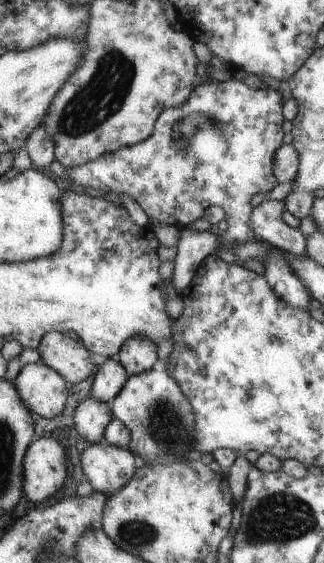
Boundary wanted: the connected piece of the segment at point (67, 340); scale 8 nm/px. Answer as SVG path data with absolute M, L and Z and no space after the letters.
M59 331L48 332L41 341L37 349L41 361L47 363L51 368L58 370L72 385L87 380L93 373L98 371L98 368L93 362L93 353L85 346L85 343L78 337L73 340L71 336L63 334Z

